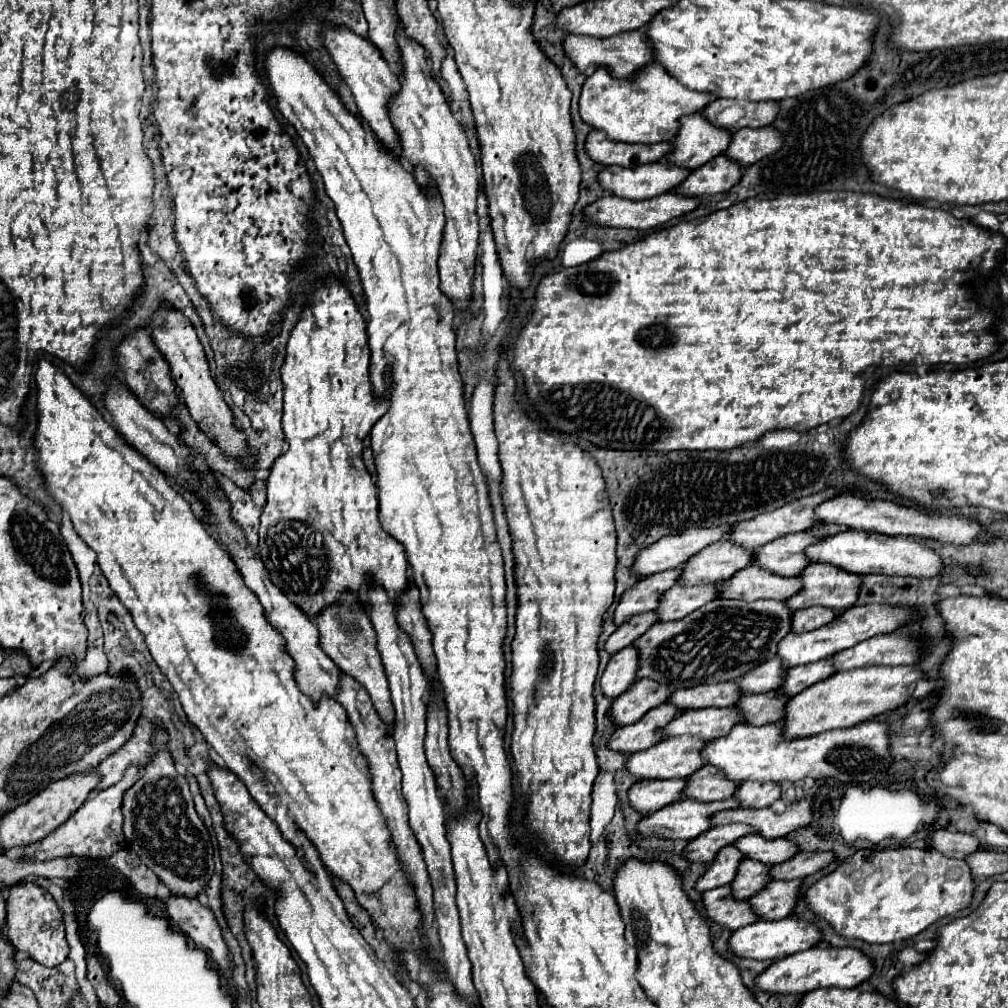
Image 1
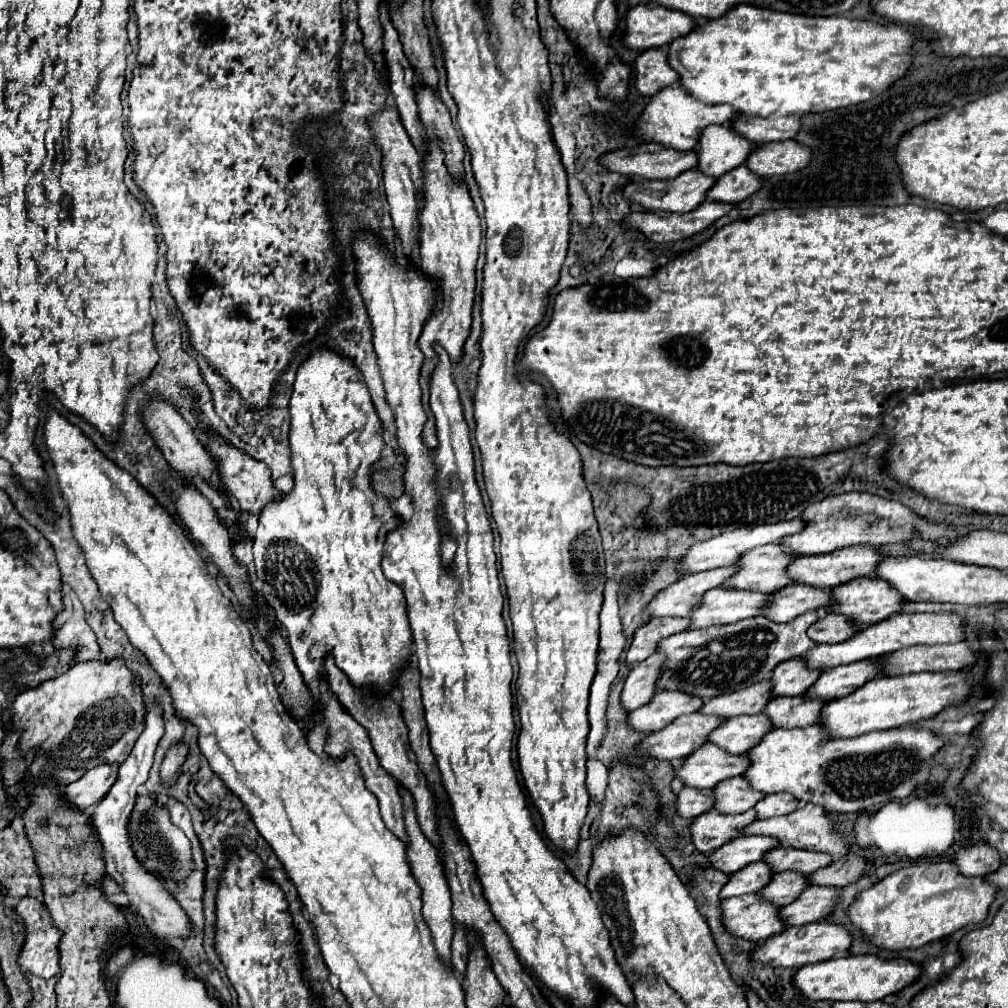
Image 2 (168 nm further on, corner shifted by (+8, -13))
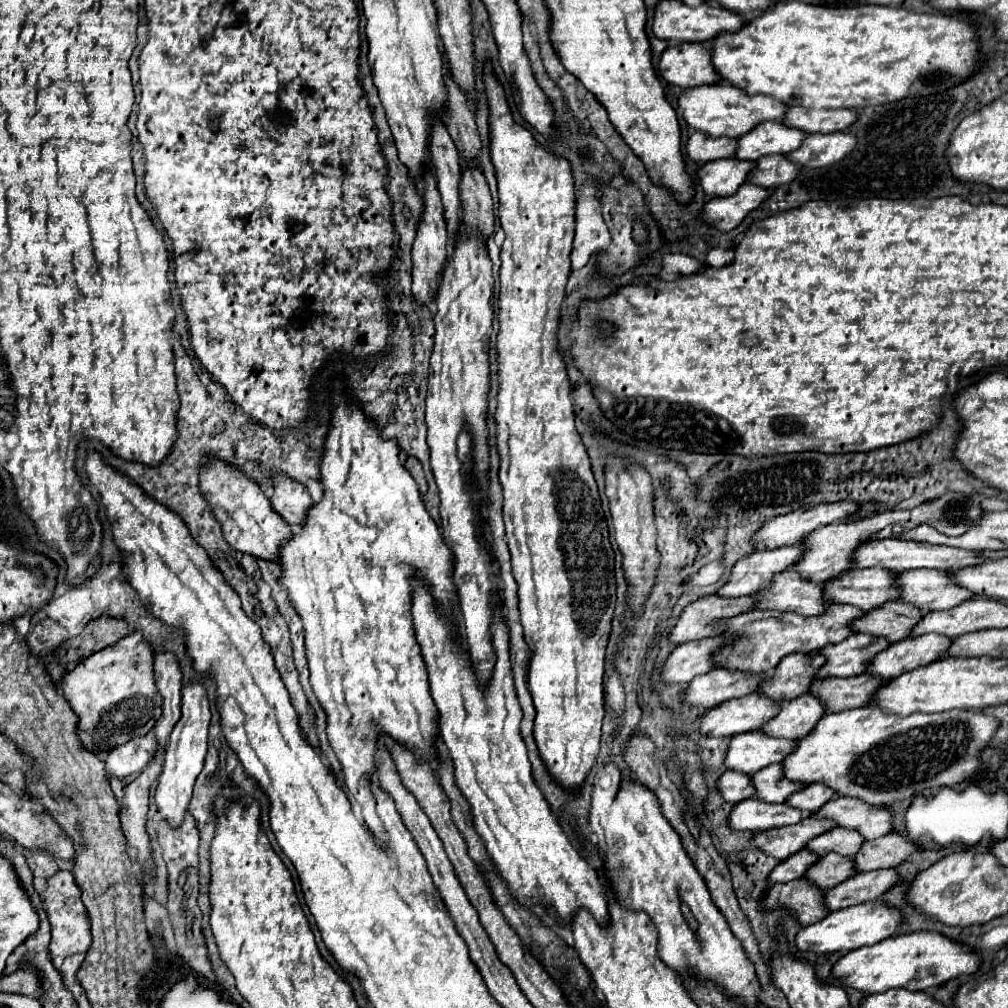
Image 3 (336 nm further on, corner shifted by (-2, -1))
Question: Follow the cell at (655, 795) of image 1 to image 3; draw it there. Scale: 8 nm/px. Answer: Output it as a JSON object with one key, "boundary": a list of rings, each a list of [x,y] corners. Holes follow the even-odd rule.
{"boundary":[[[726,771],[718,779],[718,789],[728,803],[740,803],[744,799],[754,797],[754,787],[752,787],[750,775],[744,775],[740,771]]]}

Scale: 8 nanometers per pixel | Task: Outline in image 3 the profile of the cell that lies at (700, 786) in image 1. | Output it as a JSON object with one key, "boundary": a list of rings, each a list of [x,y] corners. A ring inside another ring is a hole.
{"boundary":[[[780,763],[760,769],[758,773],[752,775],[752,781],[756,787],[756,797],[768,803],[784,803],[788,795],[806,787],[806,783],[792,783],[784,779],[784,771]]]}

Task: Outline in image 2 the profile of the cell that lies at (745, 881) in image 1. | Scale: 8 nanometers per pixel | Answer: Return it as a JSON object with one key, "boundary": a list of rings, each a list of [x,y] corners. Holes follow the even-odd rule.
{"boundary":[[[784,871],[784,873],[774,873],[770,883],[762,887],[762,891],[758,891],[756,895],[766,899],[768,903],[774,903],[776,907],[782,907],[782,905],[792,903],[806,885],[808,885],[806,875]]]}

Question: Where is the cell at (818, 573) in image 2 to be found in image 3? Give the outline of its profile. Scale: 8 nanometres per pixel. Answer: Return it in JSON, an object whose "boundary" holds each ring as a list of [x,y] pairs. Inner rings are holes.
{"boundary":[[[876,539],[876,541],[868,541],[864,545],[860,545],[854,551],[854,563],[860,569],[866,567],[876,567],[882,565],[886,569],[892,571],[908,571],[908,569],[964,569],[964,567],[972,567],[976,563],[982,563],[982,557],[974,551],[964,551],[964,549],[956,549],[956,547],[946,547],[946,545],[932,545],[932,543],[918,543],[918,541],[902,541],[902,539]]]}

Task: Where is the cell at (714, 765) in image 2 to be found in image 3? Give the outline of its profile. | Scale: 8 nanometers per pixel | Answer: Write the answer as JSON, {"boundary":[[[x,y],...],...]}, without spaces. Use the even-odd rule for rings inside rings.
{"boundary":[[[760,729],[752,733],[734,735],[726,755],[726,767],[752,775],[766,765],[782,763],[796,749],[796,741],[772,739]]]}

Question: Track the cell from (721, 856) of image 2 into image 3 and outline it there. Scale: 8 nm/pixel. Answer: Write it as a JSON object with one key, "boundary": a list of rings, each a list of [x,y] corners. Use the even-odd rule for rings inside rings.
{"boundary":[[[806,817],[796,825],[760,831],[754,835],[754,841],[768,855],[772,855],[776,859],[788,859],[788,855],[802,851],[806,847],[808,839],[814,839],[816,835],[822,835],[834,827],[836,827],[836,823],[832,819]]]}

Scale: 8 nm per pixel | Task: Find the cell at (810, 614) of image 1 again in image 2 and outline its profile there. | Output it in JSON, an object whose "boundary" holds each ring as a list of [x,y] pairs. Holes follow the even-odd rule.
{"boundary":[[[826,613],[808,629],[808,637],[814,637],[814,643],[840,643],[842,639],[848,639],[852,633],[854,623],[834,613]]]}

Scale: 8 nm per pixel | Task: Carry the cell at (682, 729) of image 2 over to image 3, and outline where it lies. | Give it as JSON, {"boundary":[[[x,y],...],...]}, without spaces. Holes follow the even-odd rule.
{"boundary":[[[752,693],[748,697],[730,699],[710,709],[700,723],[700,731],[706,737],[732,737],[760,729],[760,723],[768,723],[776,715],[776,701],[764,693]]]}

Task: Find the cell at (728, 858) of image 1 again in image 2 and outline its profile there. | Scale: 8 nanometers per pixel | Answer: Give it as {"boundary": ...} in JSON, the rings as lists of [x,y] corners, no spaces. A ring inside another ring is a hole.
{"boundary":[[[750,863],[750,867],[742,867],[742,871],[736,871],[730,875],[726,887],[722,887],[720,897],[736,897],[736,895],[746,895],[746,893],[756,893],[762,889],[772,877],[772,871],[766,863]]]}

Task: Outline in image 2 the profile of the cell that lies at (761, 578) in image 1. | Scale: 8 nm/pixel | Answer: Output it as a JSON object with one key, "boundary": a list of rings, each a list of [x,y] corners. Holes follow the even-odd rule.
{"boundary":[[[794,583],[794,587],[786,587],[786,591],[776,591],[774,595],[770,595],[770,607],[766,607],[766,617],[778,623],[786,623],[796,615],[826,607],[830,599],[830,591]]]}

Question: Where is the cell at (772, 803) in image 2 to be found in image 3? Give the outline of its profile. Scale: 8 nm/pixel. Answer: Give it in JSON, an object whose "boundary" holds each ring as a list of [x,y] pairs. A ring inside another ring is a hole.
{"boundary":[[[812,783],[806,789],[794,793],[788,799],[788,805],[806,813],[814,813],[814,811],[820,811],[822,803],[828,803],[834,797],[836,797],[836,791],[832,791],[832,787],[824,787],[824,783]]]}

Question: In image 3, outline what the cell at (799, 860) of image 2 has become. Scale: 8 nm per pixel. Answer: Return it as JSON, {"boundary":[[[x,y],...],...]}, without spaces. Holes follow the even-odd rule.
{"boundary":[[[836,827],[816,839],[812,839],[808,843],[808,849],[818,853],[820,857],[824,857],[826,853],[834,851],[834,853],[840,853],[840,855],[856,855],[860,851],[864,843],[864,837],[854,831],[854,829],[844,829],[844,827]]]}

